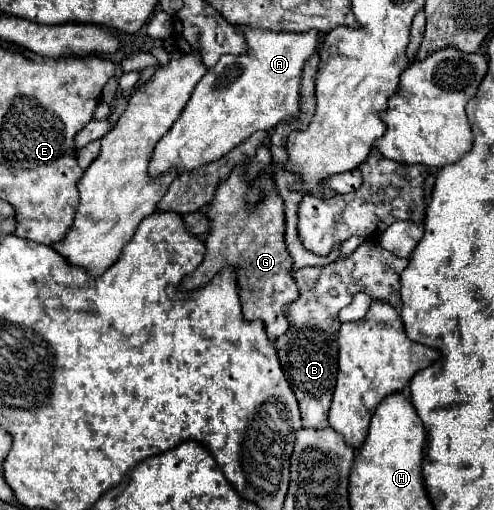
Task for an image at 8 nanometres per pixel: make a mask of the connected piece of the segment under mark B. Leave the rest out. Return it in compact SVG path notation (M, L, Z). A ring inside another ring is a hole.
M377 240L363 242L349 258L337 260L321 268L301 268L293 272L299 288L299 300L287 304L285 314L289 320L289 332L275 340L275 348L285 370L287 380L299 400L303 428L327 428L327 412L333 398L337 378L337 312L353 300L353 294L367 292L373 298L381 298L391 306L401 306L401 272L407 268L407 258L397 258L385 250Z

